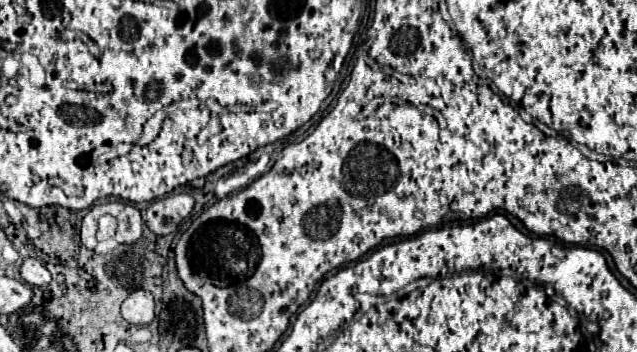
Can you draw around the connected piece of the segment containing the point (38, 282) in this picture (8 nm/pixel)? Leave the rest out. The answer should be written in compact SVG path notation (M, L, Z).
M25 259L21 265L21 277L25 283L35 285L35 287L43 287L49 285L51 281L51 273L47 271L47 267L37 261L37 259Z

